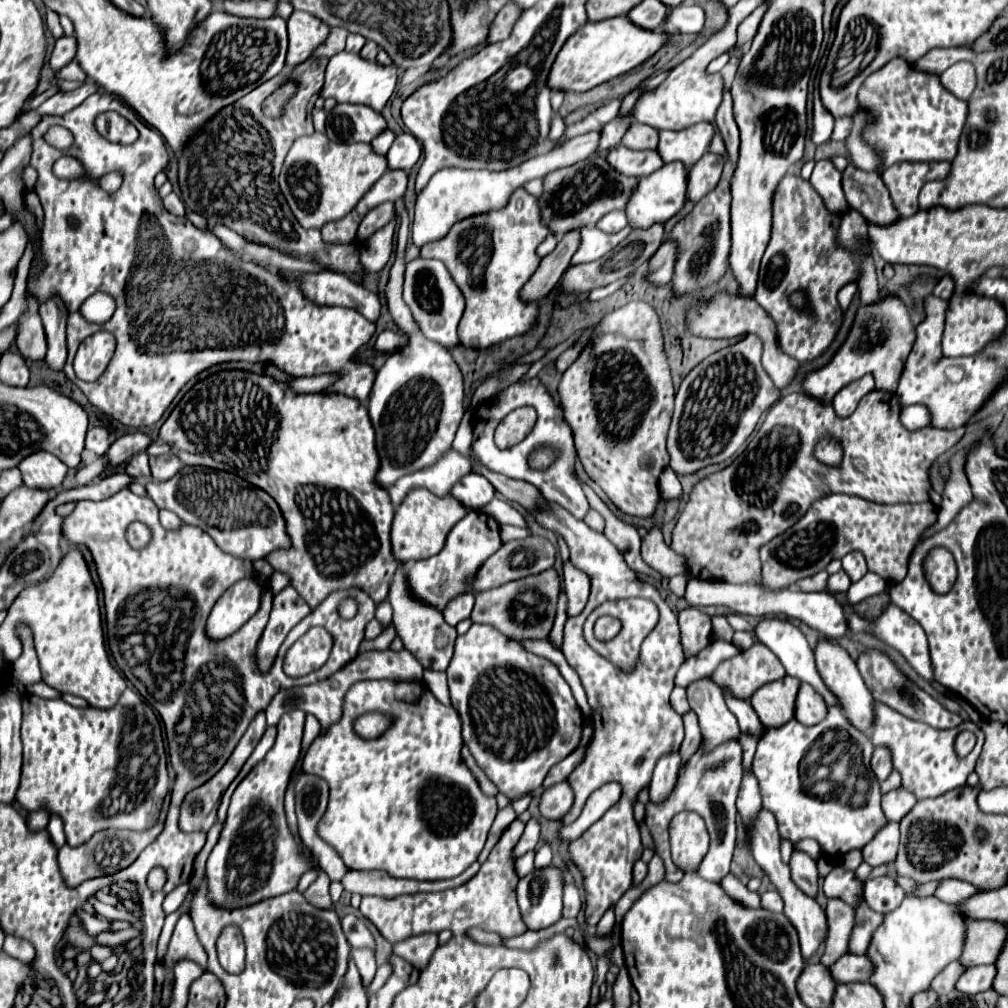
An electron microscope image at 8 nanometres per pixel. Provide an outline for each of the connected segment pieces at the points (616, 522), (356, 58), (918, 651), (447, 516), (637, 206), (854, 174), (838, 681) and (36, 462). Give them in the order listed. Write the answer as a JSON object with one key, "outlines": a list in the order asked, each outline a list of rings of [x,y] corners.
{"outlines":[[[[580,479],[579,481],[583,491],[586,491],[586,495],[588,495],[590,507],[596,509],[598,513],[602,513],[604,519],[606,519],[604,535],[620,549],[620,553],[624,555],[626,563],[628,563],[636,573],[646,575],[646,577],[652,577],[654,581],[662,581],[664,577],[662,577],[656,569],[652,569],[650,565],[646,565],[644,559],[640,557],[640,535],[638,535],[638,531],[636,531],[632,525],[626,525],[626,523],[622,523],[620,519],[616,519],[616,517],[610,513],[610,509],[598,499],[598,495],[596,495],[590,487],[586,487],[586,484]]],[[[342,51],[334,57],[330,57],[328,69],[326,69],[326,81],[322,87],[322,97],[334,97],[340,103],[360,103],[360,105],[368,105],[374,111],[382,111],[382,107],[386,105],[386,101],[390,99],[390,95],[394,93],[398,81],[398,69],[396,65],[378,65],[376,61],[366,61],[360,57],[360,53],[348,53]]],[[[890,605],[882,617],[878,617],[876,621],[866,621],[866,619],[860,619],[858,615],[854,613],[846,613],[846,623],[848,623],[848,631],[850,633],[858,633],[858,631],[868,631],[880,639],[884,639],[888,645],[892,645],[894,649],[898,649],[906,661],[928,681],[936,681],[934,679],[934,673],[932,673],[932,663],[930,663],[930,649],[928,649],[928,641],[926,641],[926,635],[924,635],[924,629],[908,615],[904,613],[902,609],[898,609],[896,605]]],[[[422,487],[414,489],[396,507],[396,515],[394,515],[394,521],[392,521],[392,533],[390,533],[394,559],[404,565],[408,561],[420,561],[420,559],[428,559],[428,557],[436,555],[444,547],[446,535],[450,533],[450,529],[466,513],[468,511],[464,511],[464,507],[460,507],[460,503],[456,503],[456,499],[452,499],[450,495],[446,499],[438,499],[430,491],[424,491]]],[[[668,163],[668,165],[662,165],[658,171],[646,177],[640,177],[626,205],[628,225],[632,229],[648,229],[654,223],[666,223],[668,219],[672,219],[686,201],[686,175],[688,173],[682,163]]],[[[848,165],[842,171],[842,189],[848,205],[868,223],[892,225],[900,219],[900,213],[894,207],[888,187],[880,175],[866,173],[854,165]]],[[[820,641],[814,655],[816,655],[816,669],[820,671],[820,677],[824,679],[826,687],[836,695],[836,699],[840,699],[840,707],[846,719],[850,721],[850,725],[854,725],[862,733],[870,733],[874,727],[874,697],[868,691],[866,683],[862,681],[856,663],[850,659],[850,655],[842,647],[830,641]]],[[[36,451],[28,455],[18,467],[28,487],[40,487],[50,493],[62,489],[62,481],[68,473],[68,467],[48,451]]]]}

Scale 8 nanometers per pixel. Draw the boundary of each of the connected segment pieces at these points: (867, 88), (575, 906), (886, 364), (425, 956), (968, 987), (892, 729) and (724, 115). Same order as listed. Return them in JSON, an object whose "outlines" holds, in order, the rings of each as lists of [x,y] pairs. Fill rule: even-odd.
{"outlines":[[[[892,59],[864,81],[860,111],[872,115],[864,137],[882,153],[884,169],[898,161],[952,161],[956,157],[966,103],[946,91],[938,75],[916,71],[904,59]]],[[[574,883],[564,884],[562,917],[576,917],[582,907],[580,893]]],[[[882,297],[872,305],[860,305],[856,319],[850,327],[850,333],[846,341],[840,345],[840,349],[836,351],[836,355],[824,367],[804,375],[802,393],[818,401],[830,403],[842,387],[864,377],[866,373],[874,375],[876,387],[880,391],[894,393],[898,387],[898,379],[902,375],[904,363],[914,347],[914,341],[916,341],[916,327],[910,321],[910,309],[904,305],[902,299]]],[[[422,933],[412,935],[400,943],[394,943],[394,953],[400,955],[402,959],[408,959],[416,969],[424,969],[436,947],[438,947],[438,935]]],[[[980,965],[980,967],[970,967],[966,969],[958,983],[956,989],[964,995],[976,995],[980,991],[986,991],[992,987],[992,979],[996,977],[996,967],[994,965]]],[[[876,703],[876,729],[872,731],[872,745],[874,747],[882,745],[882,747],[890,749],[894,769],[902,775],[902,787],[906,791],[914,793],[918,799],[934,799],[956,787],[966,785],[966,779],[974,771],[976,759],[982,751],[984,733],[972,721],[964,721],[956,729],[944,729],[944,731],[934,729],[934,727],[928,727],[926,723],[904,717],[904,715],[892,711],[890,707],[884,707],[882,703]],[[960,731],[974,731],[978,737],[974,751],[966,759],[958,757],[956,749],[954,749],[954,741]]],[[[724,87],[724,95],[722,95],[722,103],[718,107],[718,113],[716,113],[716,123],[720,127],[720,133],[724,137],[724,143],[726,143],[726,149],[730,153],[730,159],[732,159],[732,165],[736,163],[736,155],[738,155],[738,125],[734,121],[734,115],[732,115],[732,95],[730,95],[730,89]]]]}

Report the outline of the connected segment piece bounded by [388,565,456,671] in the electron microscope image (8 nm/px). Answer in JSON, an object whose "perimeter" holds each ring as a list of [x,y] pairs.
{"perimeter":[[[398,565],[398,571],[396,571],[396,579],[392,581],[392,587],[390,587],[390,595],[388,595],[388,601],[392,603],[392,609],[394,609],[394,629],[396,629],[396,635],[402,639],[404,643],[404,649],[408,649],[424,669],[432,669],[432,671],[446,671],[448,669],[448,663],[454,655],[454,641],[456,641],[456,629],[450,627],[442,613],[438,613],[434,607],[426,605],[426,603],[420,603],[416,601],[410,591],[408,591],[408,585],[406,585],[406,575],[404,575],[404,567]]]}

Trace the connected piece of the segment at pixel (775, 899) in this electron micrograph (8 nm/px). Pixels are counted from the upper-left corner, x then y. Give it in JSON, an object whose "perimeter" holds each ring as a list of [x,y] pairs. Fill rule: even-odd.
{"perimeter":[[[766,891],[762,895],[762,905],[760,907],[768,909],[768,911],[774,911],[774,913],[780,913],[784,903],[782,903],[782,899],[780,899],[780,895],[776,891]]]}

